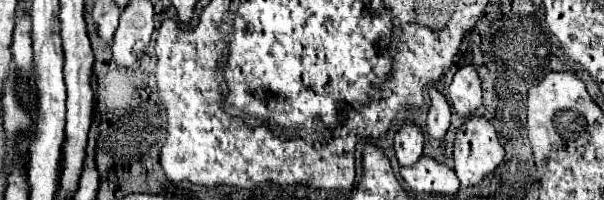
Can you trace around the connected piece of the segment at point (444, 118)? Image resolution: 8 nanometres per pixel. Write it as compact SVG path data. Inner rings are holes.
M432 86L430 88L430 112L428 112L428 120L426 120L426 130L428 136L434 140L442 140L444 134L450 128L450 106L446 102L446 98Z

